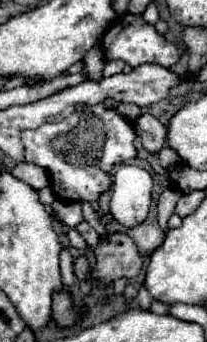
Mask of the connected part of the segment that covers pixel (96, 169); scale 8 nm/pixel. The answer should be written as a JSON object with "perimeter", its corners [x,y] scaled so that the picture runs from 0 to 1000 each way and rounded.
{"perimeter":[[[493,301],[454,313],[396,313],[386,325],[357,325],[338,342],[280,360],[213,360],[184,377],[106,383],[106,418],[126,430],[126,477],[164,477],[184,488],[213,488],[242,512],[242,541],[280,582],[300,588],[464,588],[493,564],[512,564],[541,541],[541,494],[560,482],[589,482],[618,465],[657,459],[657,377],[628,354],[580,342],[551,319],[512,319]]]}

